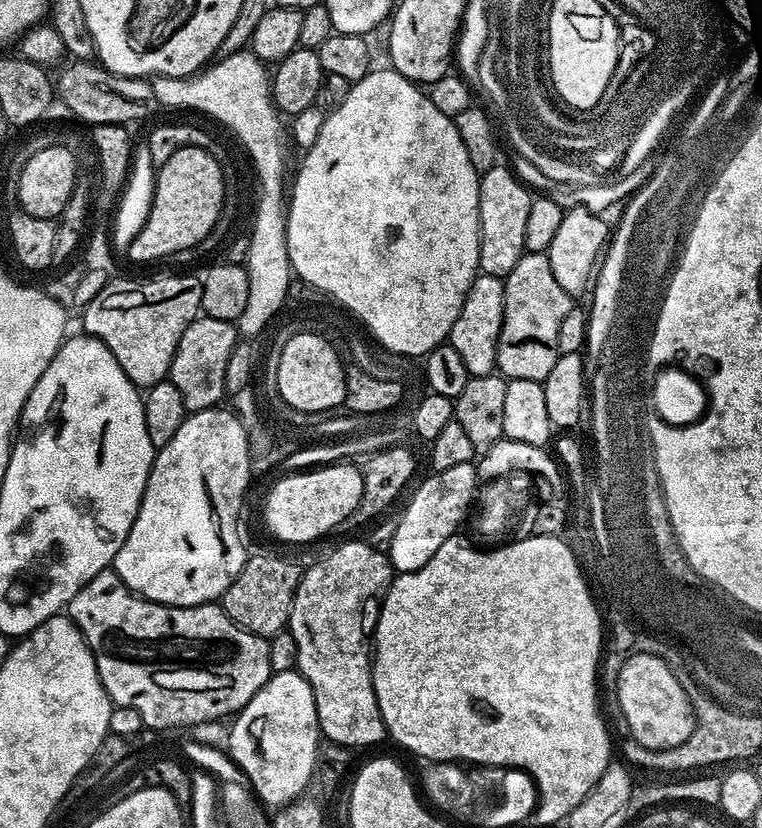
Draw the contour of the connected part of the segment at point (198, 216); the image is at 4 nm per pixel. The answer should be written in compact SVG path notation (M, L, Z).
M173 148L168 153L166 162L159 165L152 185L152 205L148 211L146 222L139 234L132 239L126 249L134 263L140 264L143 260L160 260L164 255L173 254L189 245L199 243L216 224L216 218L222 212L220 204L220 167L219 160L207 148Z

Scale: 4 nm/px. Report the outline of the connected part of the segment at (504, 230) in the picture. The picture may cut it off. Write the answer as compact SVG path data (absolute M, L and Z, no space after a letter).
M497 166L480 178L480 272L486 276L508 276L526 251L526 222L534 199L523 180L508 166Z

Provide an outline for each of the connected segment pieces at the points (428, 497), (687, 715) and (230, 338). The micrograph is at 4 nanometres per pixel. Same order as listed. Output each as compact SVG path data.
M475 463L450 466L450 470L442 470L419 482L421 484L415 485L416 493L405 506L404 513L392 532L392 541L386 547L386 555L397 573L417 572L422 566L426 566L426 562L430 562L430 558L434 558L434 553L438 551L438 546L442 546L442 542L457 535L456 527L463 522L464 515L465 520L469 515L478 487Z
M650 654L630 657L620 665L614 686L620 712L628 723L628 736L637 744L652 751L662 751L690 738L694 729L691 702L662 658L650 658Z
M199 315L182 334L178 350L172 359L170 379L172 385L182 394L185 409L189 413L201 412L217 407L226 396L226 362L238 343L238 328L231 320L219 320Z

